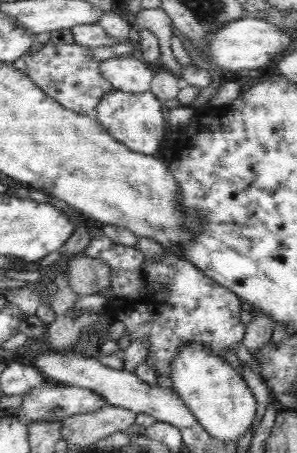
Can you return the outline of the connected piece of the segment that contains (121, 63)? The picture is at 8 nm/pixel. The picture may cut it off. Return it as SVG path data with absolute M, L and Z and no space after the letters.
M139 55L105 60L103 75L115 90L138 94L150 91L154 71Z

